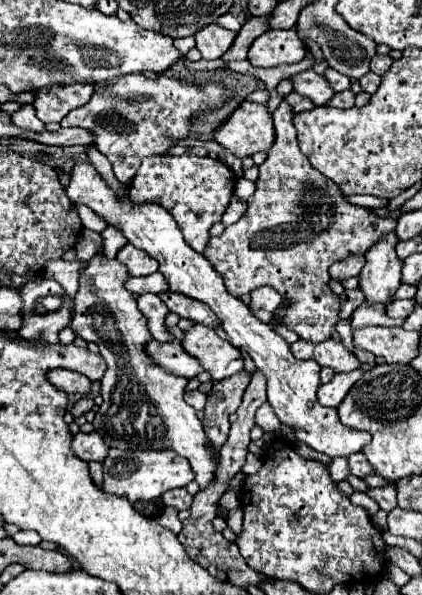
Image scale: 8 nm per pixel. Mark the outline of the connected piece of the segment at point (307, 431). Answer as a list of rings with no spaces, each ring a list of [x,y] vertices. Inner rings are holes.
[[[88,161],[74,165],[66,195],[76,205],[80,205],[80,203],[88,205],[92,211],[96,211],[100,217],[104,217],[110,225],[116,225],[126,235],[128,243],[132,243],[134,247],[138,247],[138,249],[146,251],[150,257],[154,257],[160,263],[158,271],[164,275],[170,291],[198,299],[198,301],[206,303],[216,313],[222,329],[228,333],[228,341],[234,347],[246,351],[252,357],[258,371],[264,373],[266,383],[268,383],[268,387],[266,387],[268,403],[282,425],[294,427],[296,441],[302,441],[308,447],[312,447],[314,451],[324,453],[328,457],[348,457],[354,451],[362,451],[362,447],[366,443],[370,443],[370,433],[344,427],[338,419],[336,409],[322,407],[316,401],[316,391],[320,387],[320,377],[318,377],[320,365],[310,359],[306,359],[306,361],[296,359],[290,353],[290,345],[284,343],[282,337],[278,337],[272,327],[264,325],[242,299],[230,295],[226,291],[222,275],[218,271],[214,271],[212,263],[204,255],[196,253],[192,247],[186,245],[180,227],[174,223],[174,219],[162,207],[158,207],[158,205],[134,207],[130,203],[128,195],[122,199],[112,189],[108,189],[108,185],[102,181],[102,177],[94,169],[94,165]]]

